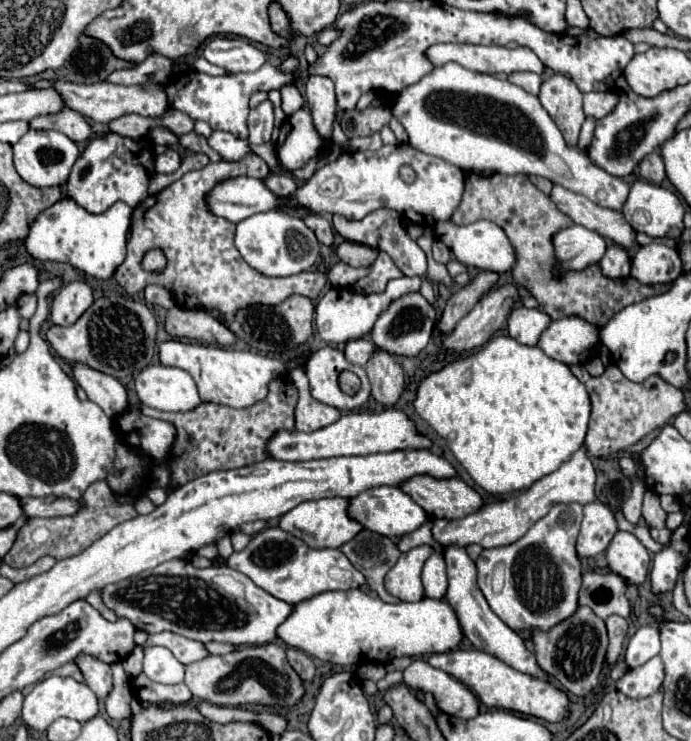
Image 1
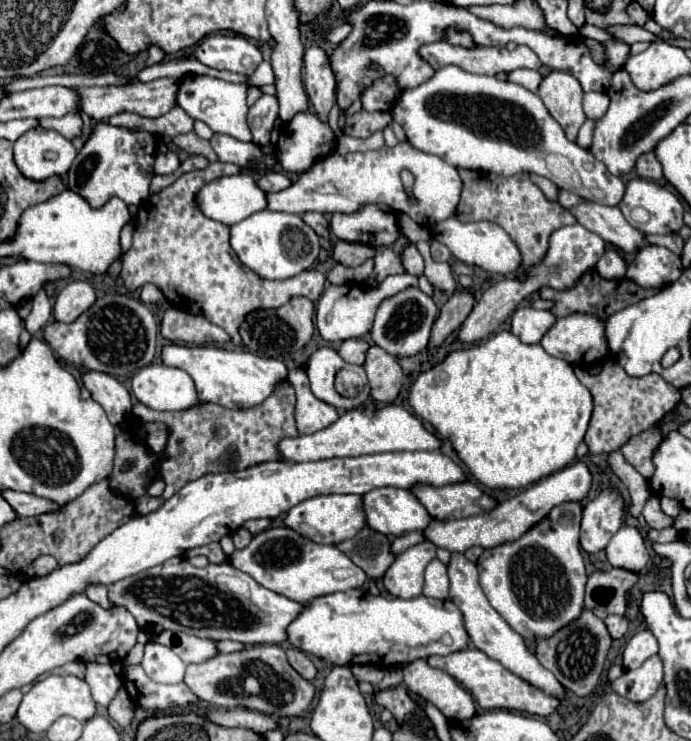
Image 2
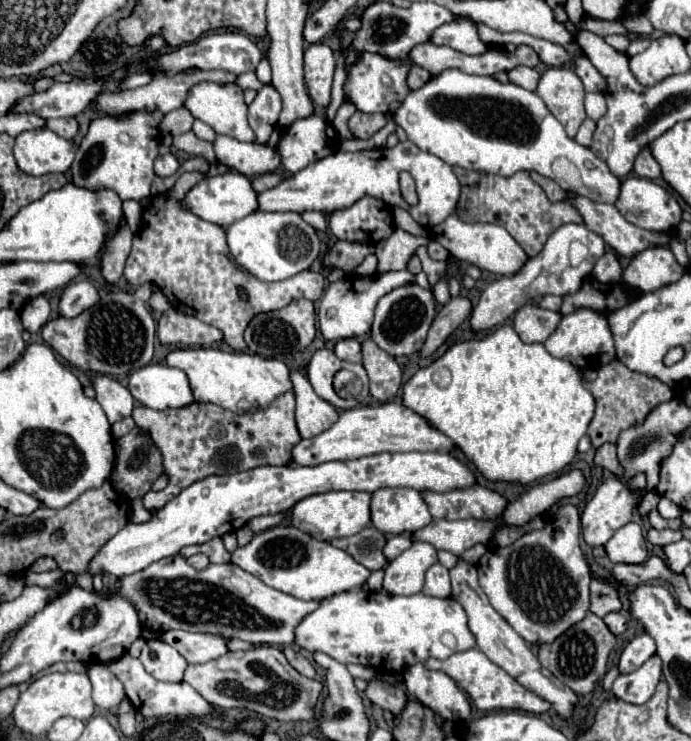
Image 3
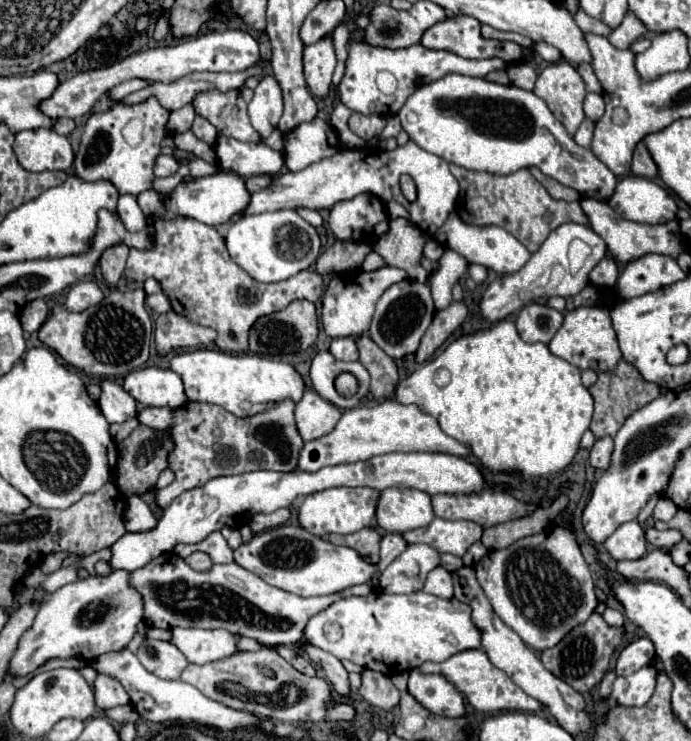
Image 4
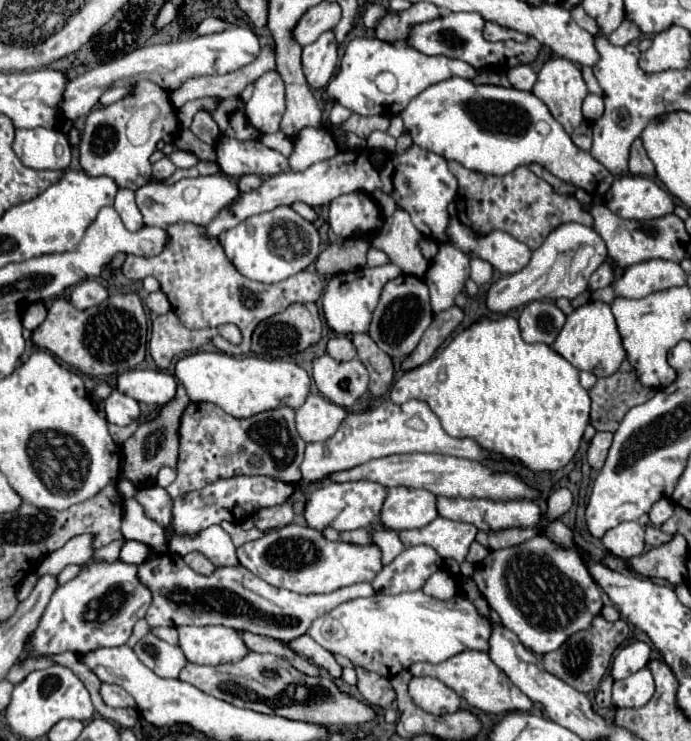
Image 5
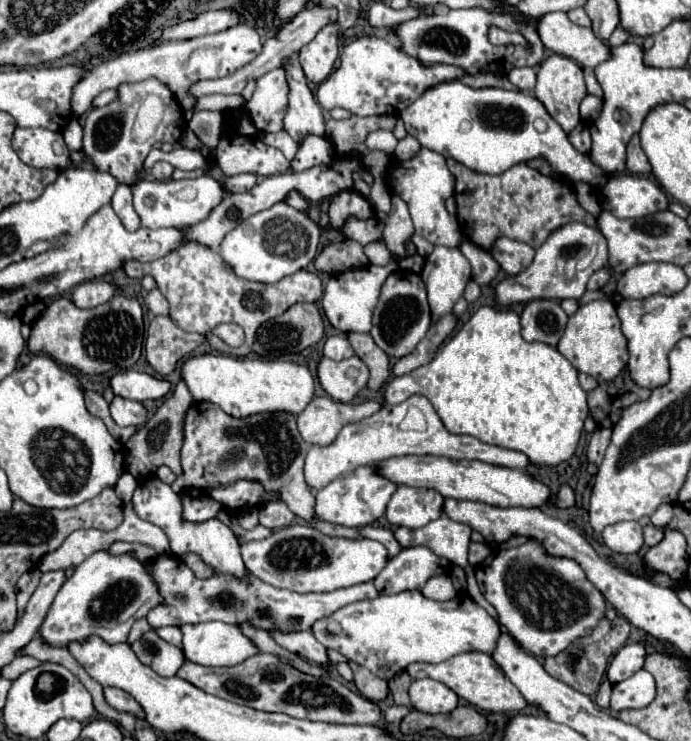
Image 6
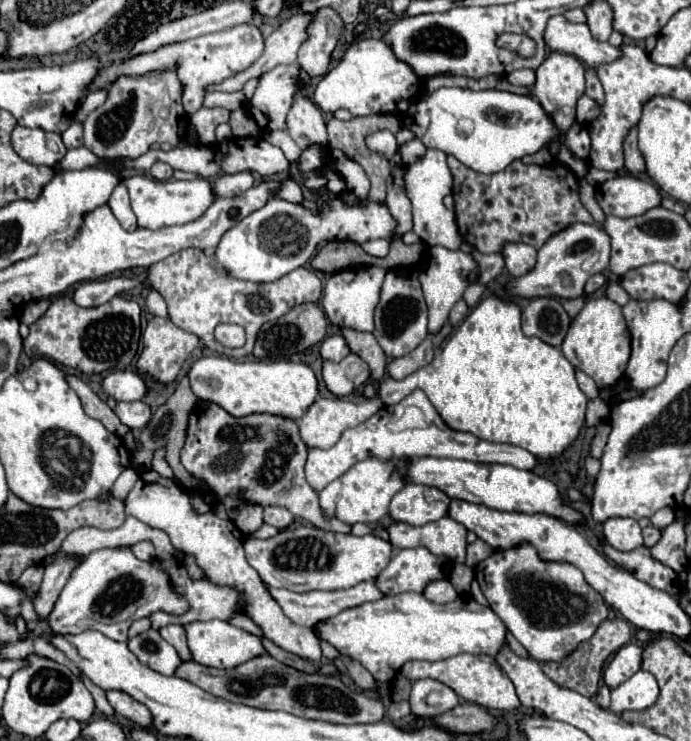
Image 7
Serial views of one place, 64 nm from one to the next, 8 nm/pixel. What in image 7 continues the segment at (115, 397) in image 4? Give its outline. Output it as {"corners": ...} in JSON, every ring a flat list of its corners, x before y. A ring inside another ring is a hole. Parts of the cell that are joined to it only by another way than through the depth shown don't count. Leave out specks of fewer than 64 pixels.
{"corners":[[142,400,140,402,118,402,114,412,118,414,120,422,126,424,128,428,132,428,132,430,144,428,148,424,150,416,152,416,150,406,146,402,142,402]]}

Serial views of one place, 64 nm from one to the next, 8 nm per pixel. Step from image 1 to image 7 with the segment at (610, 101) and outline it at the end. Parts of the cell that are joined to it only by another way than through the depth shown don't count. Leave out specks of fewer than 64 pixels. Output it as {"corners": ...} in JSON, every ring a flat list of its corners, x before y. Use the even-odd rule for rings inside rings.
{"corners":[[582,96,576,104,576,120,580,124,588,124,592,120,596,120,600,114,600,106,596,106,596,102,588,96]]}

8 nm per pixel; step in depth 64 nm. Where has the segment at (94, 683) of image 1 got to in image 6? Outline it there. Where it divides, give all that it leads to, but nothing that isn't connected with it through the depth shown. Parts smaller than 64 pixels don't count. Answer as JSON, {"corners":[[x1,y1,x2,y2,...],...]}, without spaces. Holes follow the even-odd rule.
{"corners":[[104,688,104,696,106,696,106,702,112,708,116,708,118,712,128,712,128,714,140,718,140,720,144,718,142,706,130,694,126,694,124,690,120,690,120,688]]}

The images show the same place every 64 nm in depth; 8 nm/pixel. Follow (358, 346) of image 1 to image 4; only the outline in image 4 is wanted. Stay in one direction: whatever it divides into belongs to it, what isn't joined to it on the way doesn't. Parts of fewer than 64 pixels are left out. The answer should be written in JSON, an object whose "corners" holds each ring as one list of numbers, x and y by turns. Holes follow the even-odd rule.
{"corners":[[334,338,332,344,330,344,330,354,336,358,336,360,358,360,358,348,356,348,356,342,354,338]]}

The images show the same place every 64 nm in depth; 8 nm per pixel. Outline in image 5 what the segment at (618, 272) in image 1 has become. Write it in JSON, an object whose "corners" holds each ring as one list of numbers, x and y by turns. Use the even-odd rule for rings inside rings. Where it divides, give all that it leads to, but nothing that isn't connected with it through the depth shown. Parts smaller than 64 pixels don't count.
{"corners":[[604,262,592,276,590,276,590,284,588,288,590,290,598,290,598,288,606,288,610,286,614,280,614,272,612,272,612,266,608,262]]}

